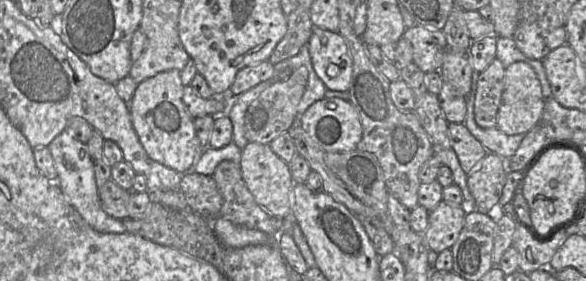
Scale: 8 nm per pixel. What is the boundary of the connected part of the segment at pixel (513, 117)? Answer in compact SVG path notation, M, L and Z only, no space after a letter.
M517 61L505 68L505 84L497 114L496 127L508 135L526 134L539 124L544 108L542 87L532 67Z

